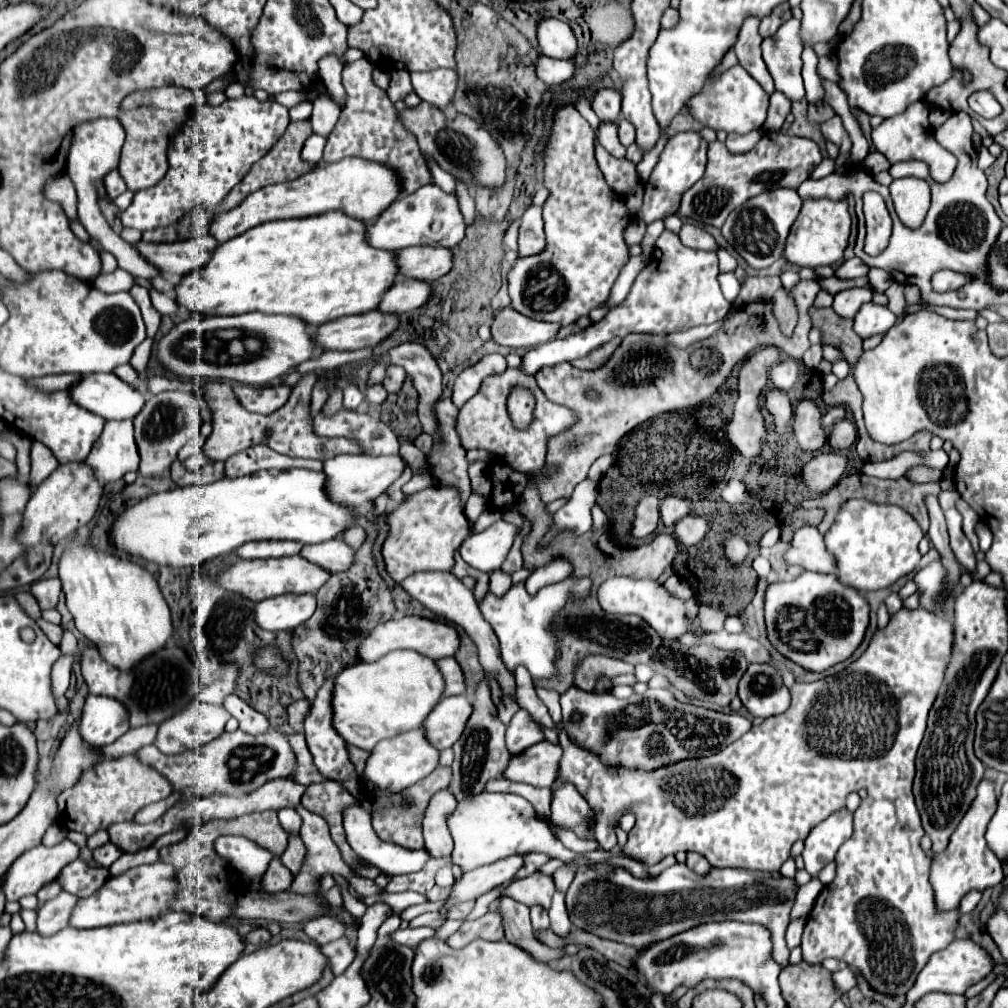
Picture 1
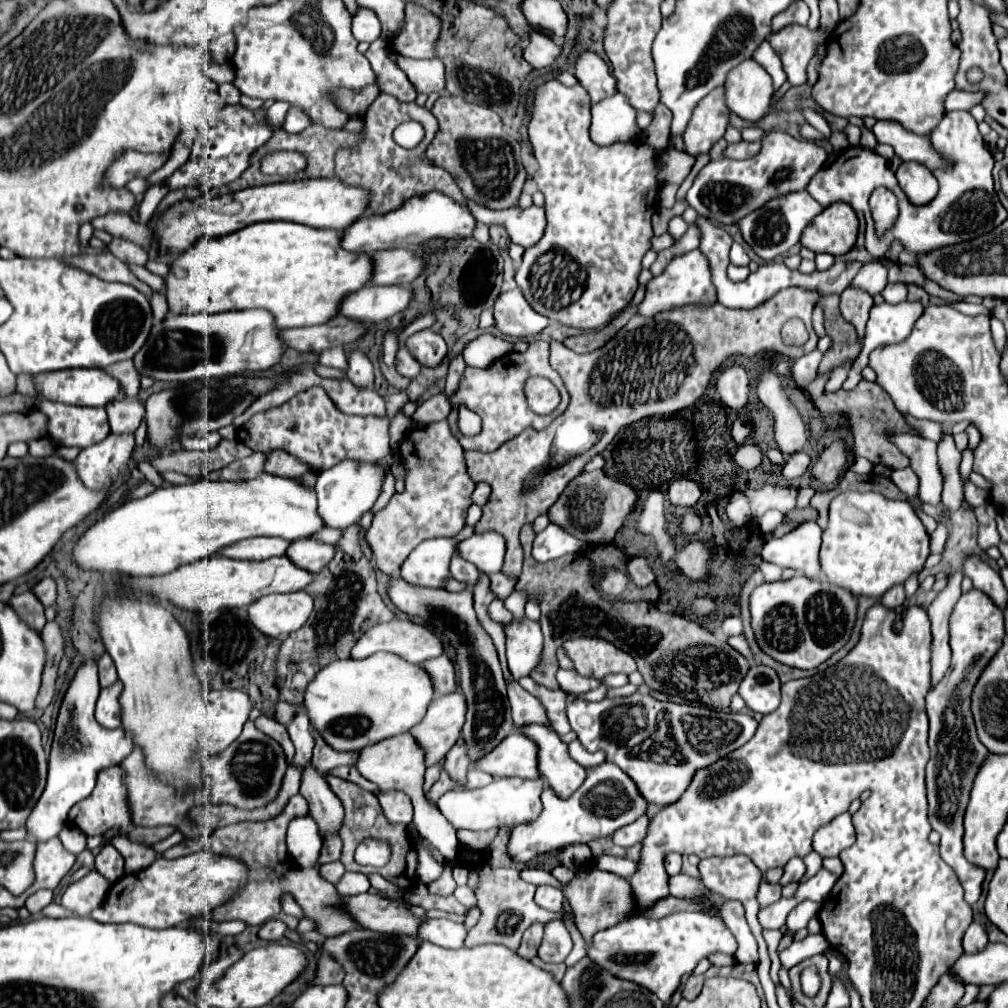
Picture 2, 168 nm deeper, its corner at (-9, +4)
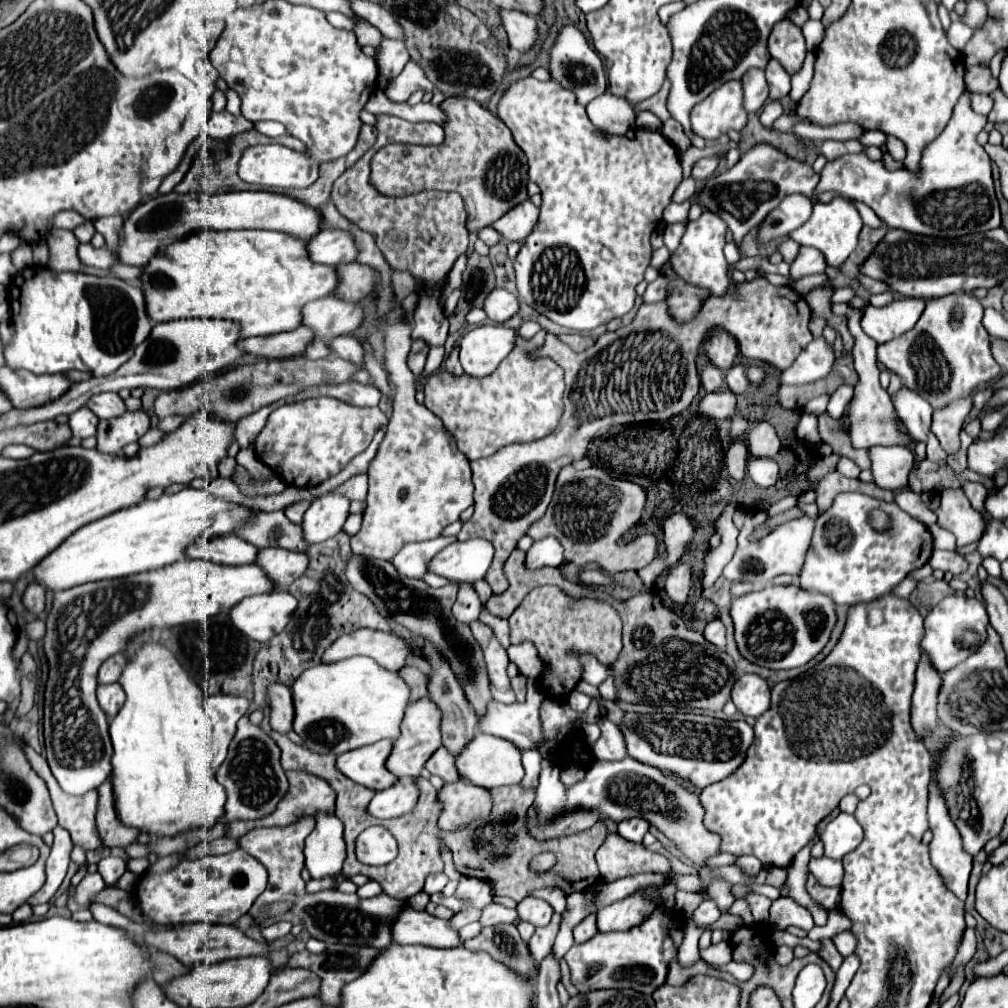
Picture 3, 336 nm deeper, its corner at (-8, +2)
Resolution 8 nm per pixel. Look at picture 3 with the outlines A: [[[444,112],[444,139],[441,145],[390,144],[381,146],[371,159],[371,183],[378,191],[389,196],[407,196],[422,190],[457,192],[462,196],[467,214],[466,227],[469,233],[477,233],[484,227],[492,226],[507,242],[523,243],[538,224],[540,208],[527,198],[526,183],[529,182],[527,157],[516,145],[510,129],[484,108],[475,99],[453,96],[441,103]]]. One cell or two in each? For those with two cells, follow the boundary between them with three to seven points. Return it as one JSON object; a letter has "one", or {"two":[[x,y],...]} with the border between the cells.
{"A":{"two":[[527,200],[512,206],[490,225]]}}

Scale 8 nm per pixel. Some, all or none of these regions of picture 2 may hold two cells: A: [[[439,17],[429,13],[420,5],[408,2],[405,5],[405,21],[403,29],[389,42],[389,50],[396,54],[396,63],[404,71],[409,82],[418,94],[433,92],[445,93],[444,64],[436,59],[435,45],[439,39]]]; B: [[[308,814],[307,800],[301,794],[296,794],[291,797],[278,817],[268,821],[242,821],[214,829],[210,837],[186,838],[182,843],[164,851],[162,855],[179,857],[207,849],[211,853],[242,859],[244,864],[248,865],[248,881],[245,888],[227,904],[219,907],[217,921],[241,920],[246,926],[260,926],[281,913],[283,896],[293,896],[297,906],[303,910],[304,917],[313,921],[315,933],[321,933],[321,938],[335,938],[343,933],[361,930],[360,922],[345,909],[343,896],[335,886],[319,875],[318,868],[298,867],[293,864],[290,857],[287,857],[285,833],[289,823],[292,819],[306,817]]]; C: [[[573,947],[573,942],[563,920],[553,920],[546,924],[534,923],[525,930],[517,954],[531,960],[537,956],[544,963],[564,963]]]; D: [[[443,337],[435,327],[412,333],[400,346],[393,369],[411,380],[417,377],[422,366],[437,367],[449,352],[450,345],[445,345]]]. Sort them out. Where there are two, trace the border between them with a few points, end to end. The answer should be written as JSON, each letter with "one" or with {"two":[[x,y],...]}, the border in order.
{"A":{"two":[[396,54],[403,54],[412,58],[435,58]]},"B":"one","C":{"two":[[544,924],[543,935],[536,948],[536,955]]},"D":{"two":[[405,343],[408,351],[422,365]]}}

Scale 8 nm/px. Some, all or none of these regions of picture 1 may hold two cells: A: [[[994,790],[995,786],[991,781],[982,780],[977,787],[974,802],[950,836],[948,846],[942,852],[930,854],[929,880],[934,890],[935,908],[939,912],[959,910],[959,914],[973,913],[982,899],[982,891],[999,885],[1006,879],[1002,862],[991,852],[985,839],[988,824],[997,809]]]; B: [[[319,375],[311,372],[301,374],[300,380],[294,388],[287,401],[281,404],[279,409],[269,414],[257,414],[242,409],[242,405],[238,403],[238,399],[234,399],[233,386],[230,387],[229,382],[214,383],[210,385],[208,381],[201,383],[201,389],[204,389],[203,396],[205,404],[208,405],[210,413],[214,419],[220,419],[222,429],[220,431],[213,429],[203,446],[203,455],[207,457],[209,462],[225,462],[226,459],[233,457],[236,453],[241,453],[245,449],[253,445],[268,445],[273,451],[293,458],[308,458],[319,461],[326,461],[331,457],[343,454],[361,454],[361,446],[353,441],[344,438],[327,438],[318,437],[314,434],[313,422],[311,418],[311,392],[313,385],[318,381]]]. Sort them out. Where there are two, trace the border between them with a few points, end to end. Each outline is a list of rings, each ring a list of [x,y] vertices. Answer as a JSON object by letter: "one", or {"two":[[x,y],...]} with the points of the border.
{"A":{"two":[[981,892],[976,889],[970,890],[961,899],[959,909]]},"B":"one"}

